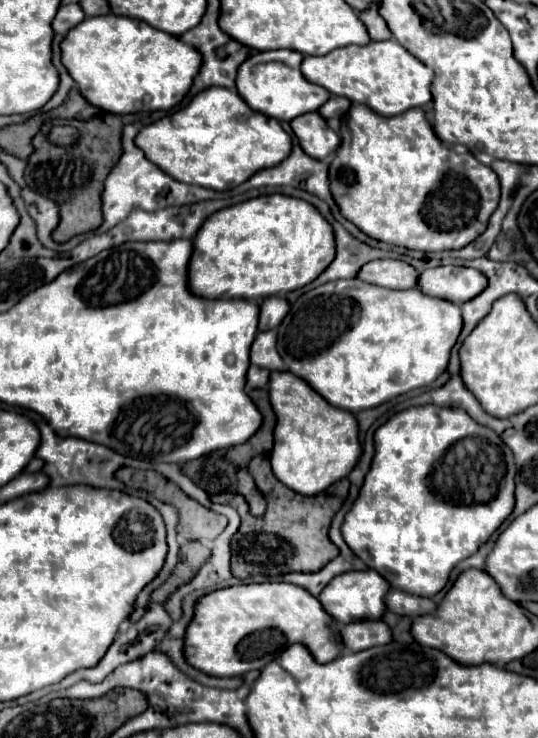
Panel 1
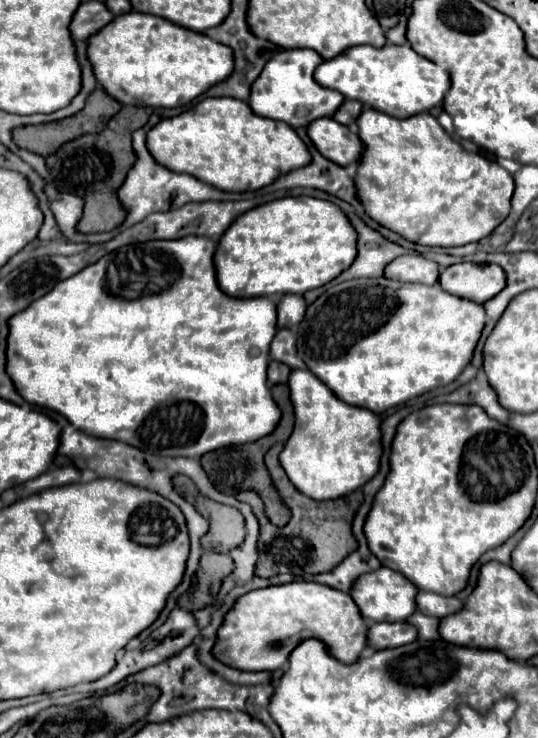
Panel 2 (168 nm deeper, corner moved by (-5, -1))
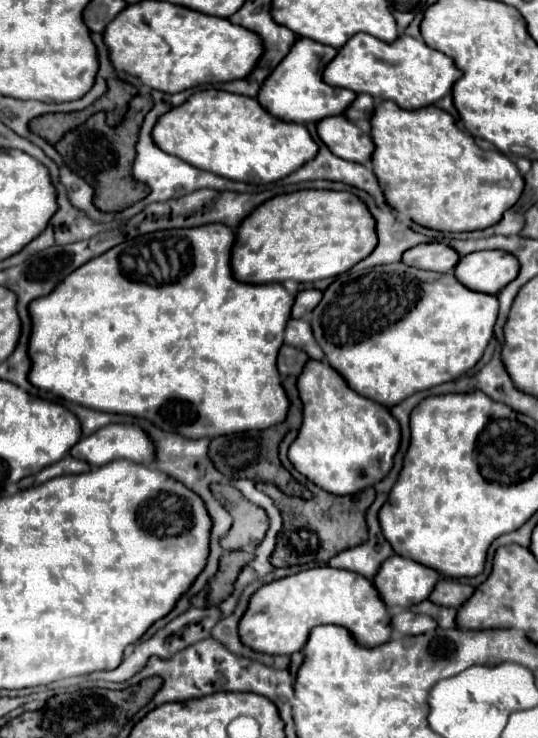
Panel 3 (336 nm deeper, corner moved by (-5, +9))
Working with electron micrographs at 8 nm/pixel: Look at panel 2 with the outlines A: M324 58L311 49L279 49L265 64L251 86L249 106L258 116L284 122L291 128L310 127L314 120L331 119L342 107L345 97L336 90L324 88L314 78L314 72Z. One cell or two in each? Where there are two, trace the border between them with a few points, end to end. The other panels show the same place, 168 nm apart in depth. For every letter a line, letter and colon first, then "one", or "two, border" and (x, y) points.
A: one

